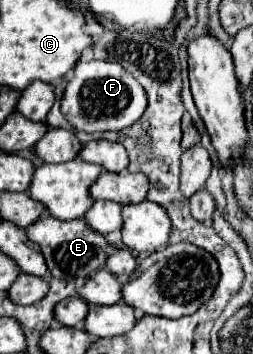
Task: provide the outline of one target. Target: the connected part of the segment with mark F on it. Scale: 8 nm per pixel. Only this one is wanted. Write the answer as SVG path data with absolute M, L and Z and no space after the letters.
M78 61L74 77L70 79L64 97L62 113L78 129L86 133L94 131L122 131L136 123L146 109L146 91L142 85L120 65L112 61Z

